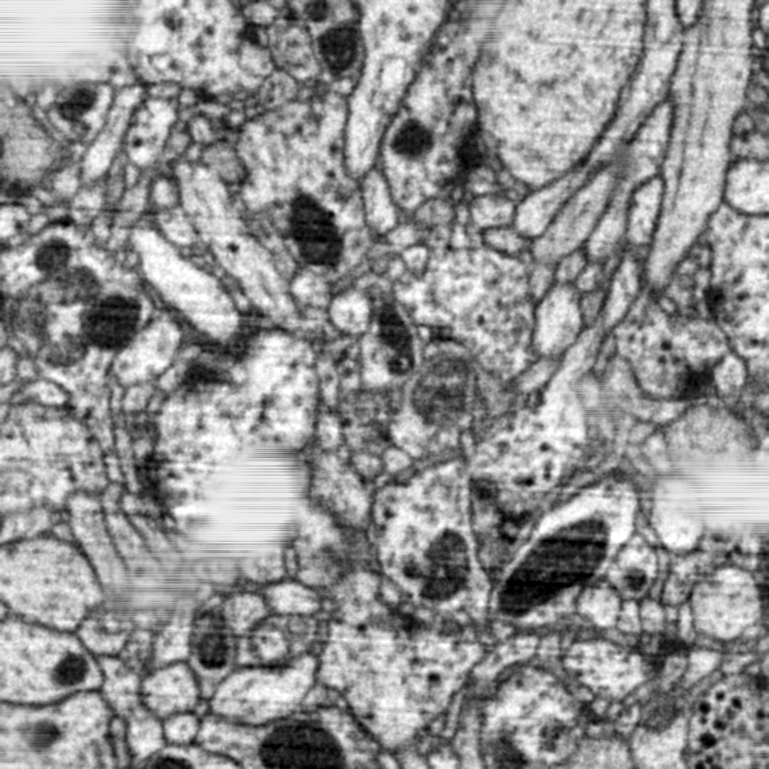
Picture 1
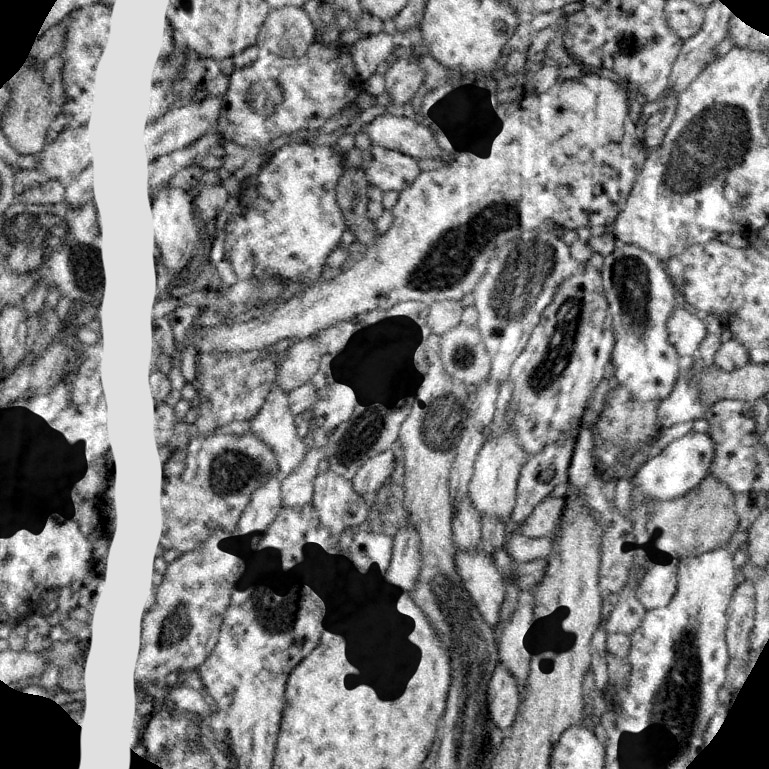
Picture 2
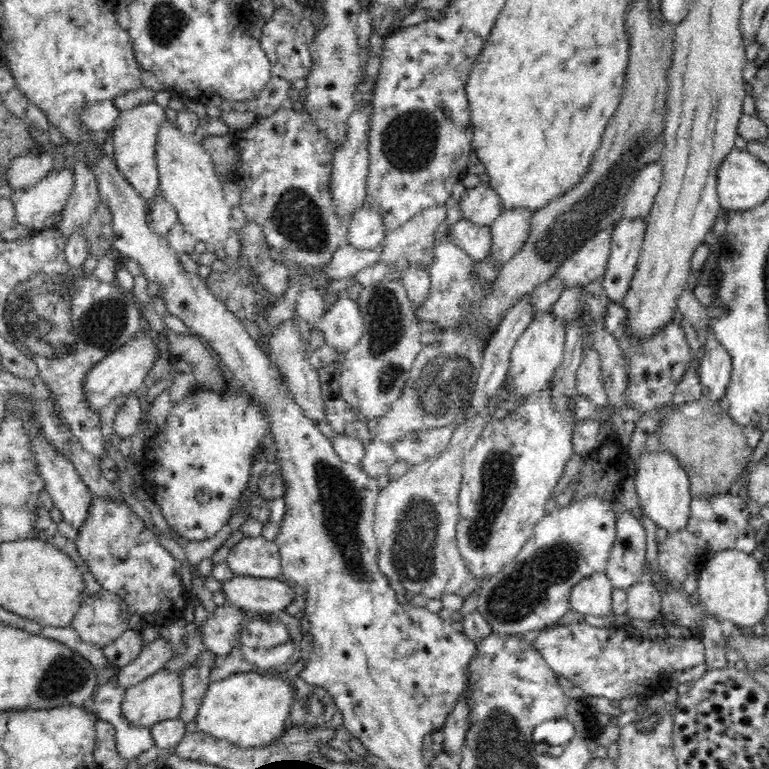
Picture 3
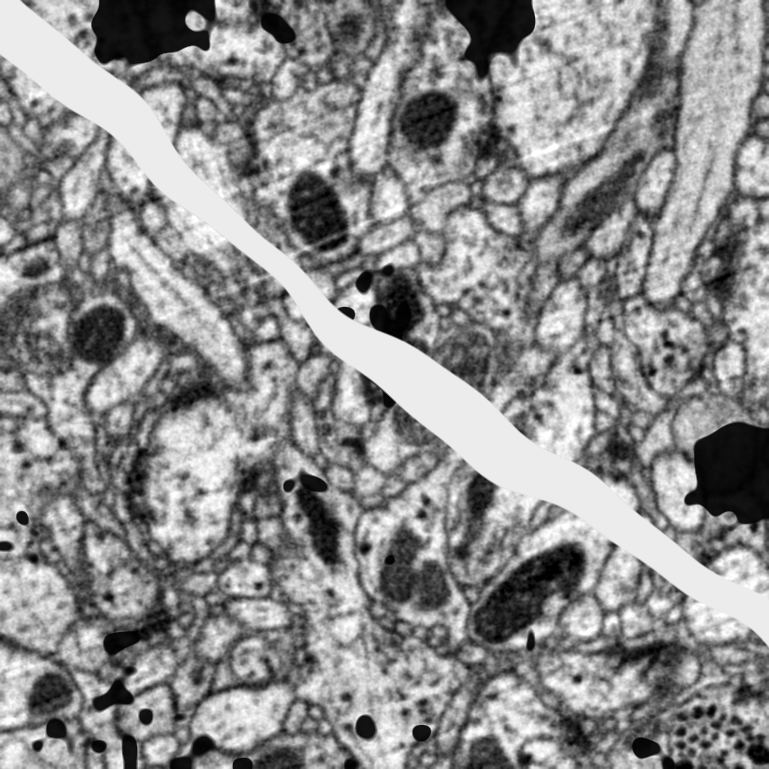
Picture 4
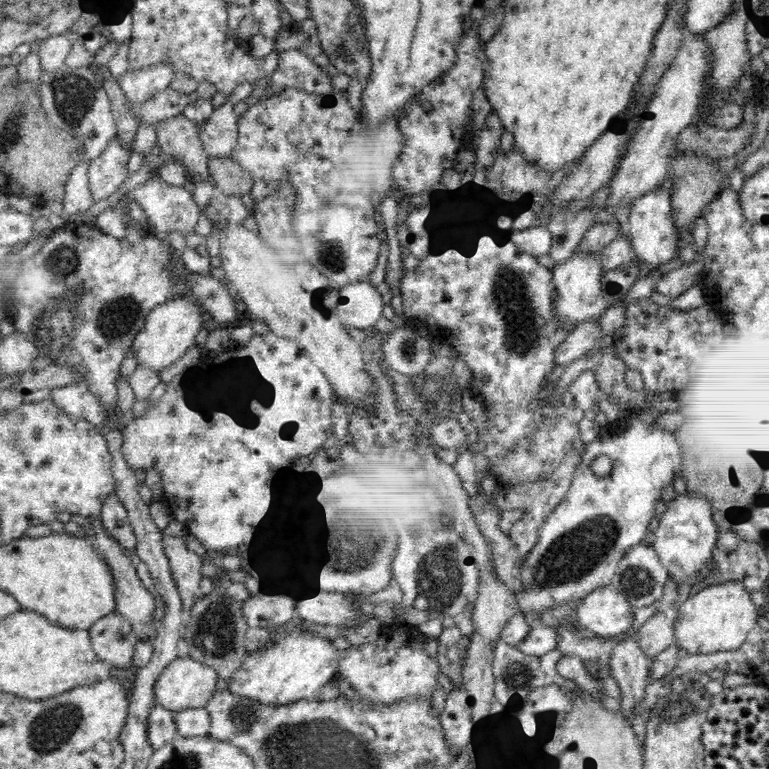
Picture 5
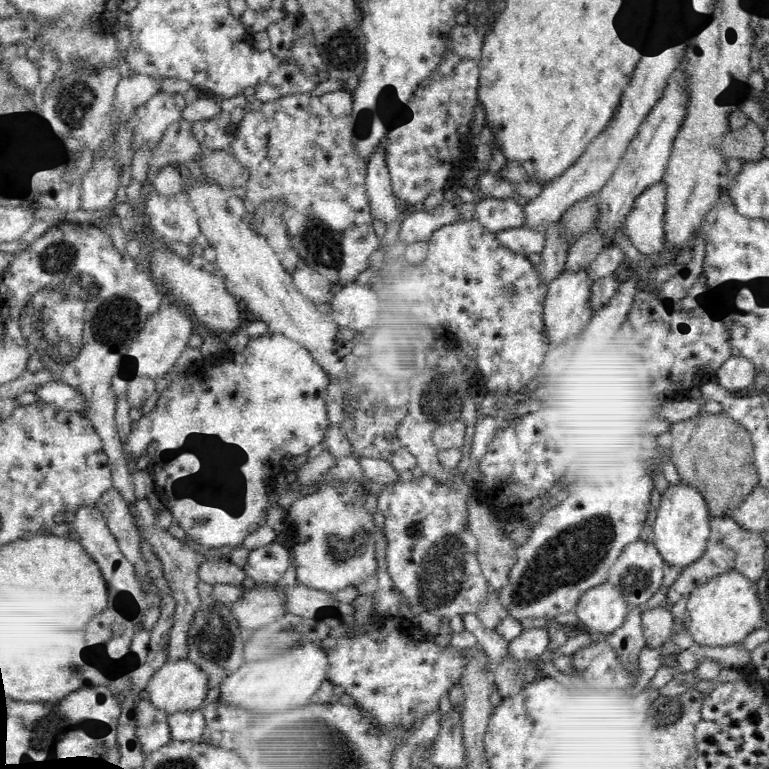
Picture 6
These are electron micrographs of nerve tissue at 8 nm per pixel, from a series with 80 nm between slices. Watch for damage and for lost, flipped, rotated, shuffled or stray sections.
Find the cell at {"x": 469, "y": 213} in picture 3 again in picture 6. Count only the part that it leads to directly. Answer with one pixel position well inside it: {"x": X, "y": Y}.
{"x": 495, "y": 214}

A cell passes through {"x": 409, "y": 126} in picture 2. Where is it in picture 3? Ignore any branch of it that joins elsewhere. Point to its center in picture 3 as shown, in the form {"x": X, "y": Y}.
{"x": 255, "y": 596}

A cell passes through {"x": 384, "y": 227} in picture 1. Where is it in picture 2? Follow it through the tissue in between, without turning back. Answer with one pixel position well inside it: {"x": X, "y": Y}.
{"x": 297, "y": 489}

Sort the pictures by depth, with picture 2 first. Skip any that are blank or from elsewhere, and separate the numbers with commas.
2, 3, 4, 1, 6, 5

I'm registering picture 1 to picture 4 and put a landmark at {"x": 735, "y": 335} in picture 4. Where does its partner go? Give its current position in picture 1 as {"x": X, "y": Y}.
{"x": 728, "y": 344}

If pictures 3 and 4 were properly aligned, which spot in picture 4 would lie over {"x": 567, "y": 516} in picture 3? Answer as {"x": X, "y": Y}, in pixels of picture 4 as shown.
{"x": 552, "y": 535}

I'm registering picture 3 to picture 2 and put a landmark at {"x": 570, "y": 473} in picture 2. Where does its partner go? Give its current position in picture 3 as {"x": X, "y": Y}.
{"x": 582, "y": 415}

